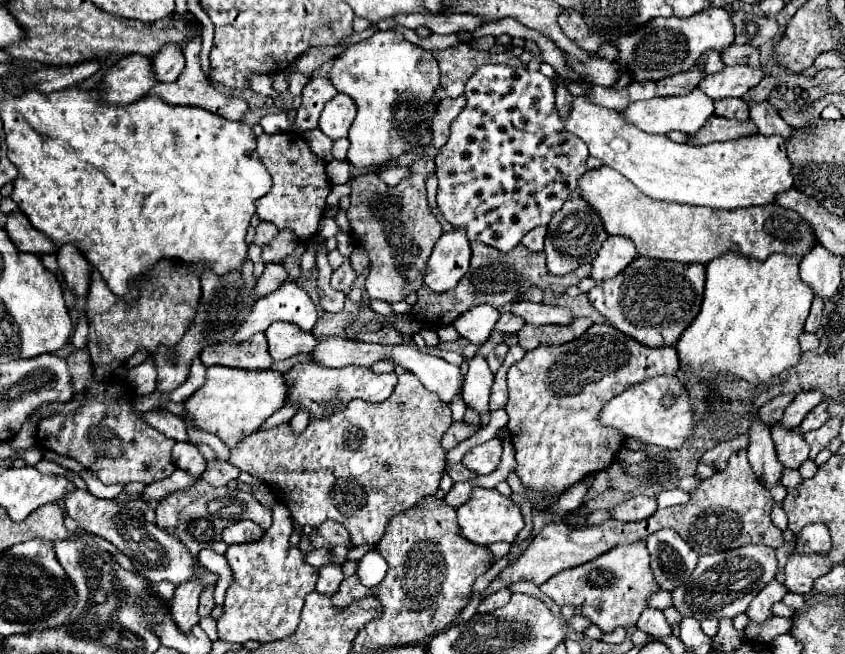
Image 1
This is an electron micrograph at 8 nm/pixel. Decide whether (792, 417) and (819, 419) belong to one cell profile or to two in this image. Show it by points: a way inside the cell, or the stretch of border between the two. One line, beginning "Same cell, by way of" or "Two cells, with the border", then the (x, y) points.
Two cells, with the border (798, 429), (804, 417), (818, 403), (823, 402)

